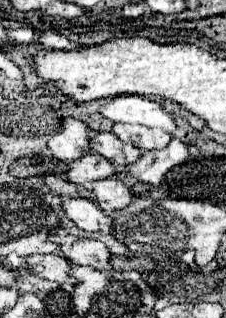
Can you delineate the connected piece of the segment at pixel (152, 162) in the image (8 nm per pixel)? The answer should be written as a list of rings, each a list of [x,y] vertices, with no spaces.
[[[171,139],[171,143],[161,149],[161,151],[145,151],[135,163],[125,167],[123,171],[119,169],[117,175],[121,177],[133,177],[141,183],[157,187],[165,173],[189,159],[187,145],[181,143],[179,139]]]

